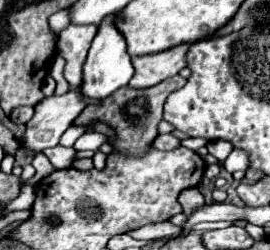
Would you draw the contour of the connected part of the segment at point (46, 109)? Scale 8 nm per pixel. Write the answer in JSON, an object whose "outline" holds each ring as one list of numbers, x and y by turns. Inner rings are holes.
{"outline":[[71,89,65,95,43,99,35,107,31,121,25,125,21,147,35,153,55,147,63,131,79,117,83,109,85,103,81,101,81,89]]}

